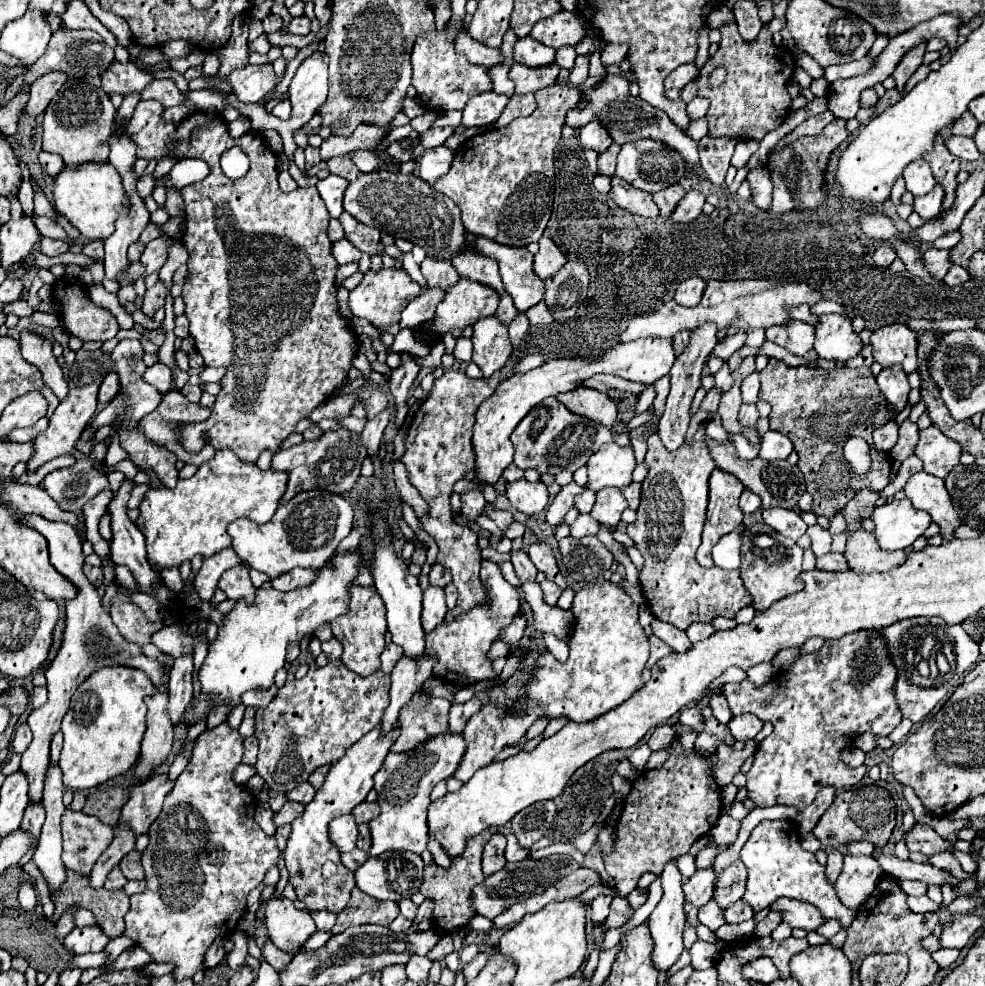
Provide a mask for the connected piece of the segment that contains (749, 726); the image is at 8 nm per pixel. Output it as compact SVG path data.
M740 715L740 717L734 717L730 723L728 723L728 729L730 729L730 733L736 737L736 739L740 739L740 741L750 741L750 739L754 739L758 733L760 733L760 729L762 729L762 721L758 719L758 717L752 717L752 715Z

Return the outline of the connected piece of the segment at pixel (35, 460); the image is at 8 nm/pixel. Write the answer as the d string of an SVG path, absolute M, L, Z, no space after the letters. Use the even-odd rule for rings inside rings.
M80 349L80 351L76 351L76 361L74 361L74 365L70 367L70 373L68 373L70 393L56 407L56 411L50 417L50 423L44 429L44 433L40 433L36 437L36 441L34 441L36 455L28 461L28 471L38 469L42 463L46 463L46 461L50 461L58 455L70 455L76 449L76 441L78 441L80 433L86 429L86 425L90 423L90 419L96 413L96 403L98 403L96 397L98 397L100 383L112 369L114 369L114 363L110 359L110 353L106 353L102 349L96 349L96 351Z

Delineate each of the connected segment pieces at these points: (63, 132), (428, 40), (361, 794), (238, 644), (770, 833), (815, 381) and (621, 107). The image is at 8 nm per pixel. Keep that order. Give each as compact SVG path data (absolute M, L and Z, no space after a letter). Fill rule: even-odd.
M100 77L70 79L50 101L44 113L44 151L58 153L66 165L82 165L86 161L108 161L108 139L112 135L116 109L108 93L100 85Z
M462 19L456 29L444 27L438 31L428 31L416 37L416 45L412 49L412 85L418 91L418 101L424 103L426 109L432 111L450 111L458 109L462 111L466 101L484 91L492 91L492 79L488 77L488 69L484 65L470 63L464 53L458 53L454 49L456 35L460 31L466 31L466 21Z
M396 723L390 733L382 733L382 725L376 725L360 741L356 741L346 751L346 755L330 767L324 785L316 791L314 799L306 805L304 813L292 821L292 833L288 837L284 859L290 871L290 881L294 883L296 895L300 901L306 903L308 911L328 909L332 913L340 913L348 903L350 891L354 889L354 873L340 863L338 849L328 841L328 823L334 817L350 813L354 805L366 799L368 791L374 785L372 777L382 767L398 733L400 733L400 723Z
M358 551L340 553L332 557L334 569L322 567L320 579L310 587L280 593L276 589L258 589L256 605L236 603L236 609L226 615L224 625L218 631L218 639L210 643L208 657L200 669L202 693L198 705L190 705L184 713L184 723L194 725L200 715L208 715L216 705L230 701L240 703L240 695L250 689L268 689L274 685L274 675L284 667L288 643L298 643L304 635L314 635L314 629L322 623L334 621L338 615L348 613L348 589L354 583L360 567ZM210 699L214 703L210 705Z
M762 821L742 847L740 859L748 869L744 901L752 905L754 913L772 905L780 897L788 897L816 905L828 919L838 919L842 929L848 929L854 921L856 909L840 905L832 885L826 881L824 867L816 861L814 853L808 853L800 847L798 829L792 821Z
M770 359L766 369L760 371L760 399L772 405L768 417L770 429L786 435L794 443L800 455L798 467L806 479L806 491L812 493L814 501L818 501L818 495L826 497L826 509L842 509L856 489L868 487L882 491L890 483L890 457L872 447L872 431L896 419L898 413L880 393L870 367L850 369L843 365L821 376L819 373L818 369L788 367L784 361ZM832 401L838 401L838 407L832 407ZM848 437L862 437L872 447L874 463L866 475L854 475L842 457L842 447Z
M608 75L606 83L600 85L600 89L594 89L594 91L588 91L582 95L588 97L588 103L586 105L580 103L576 109L572 109L572 113L568 113L566 123L570 127L584 127L592 117L598 117L604 123L604 127L608 129L614 143L618 143L618 145L624 145L626 141L638 141L644 137L652 137L652 139L672 145L672 149L682 153L682 157L684 157L684 161L688 161L688 165L698 163L698 141L694 141L684 131L680 131L676 125L672 125L664 111L648 105L640 97L632 97L628 93L628 81L624 77Z

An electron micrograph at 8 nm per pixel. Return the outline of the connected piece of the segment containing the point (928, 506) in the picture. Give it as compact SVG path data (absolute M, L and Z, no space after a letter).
M920 471L908 479L904 491L914 507L924 509L932 515L934 523L938 523L940 527L942 539L948 539L948 541L954 539L954 531L962 525L962 521L952 505L952 499L942 479L936 479L930 473Z

